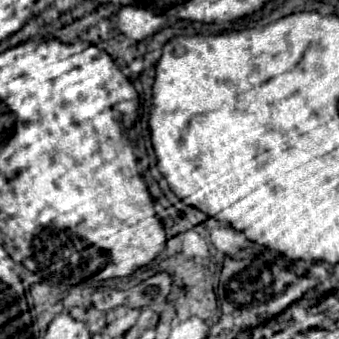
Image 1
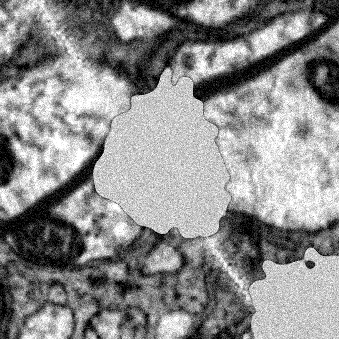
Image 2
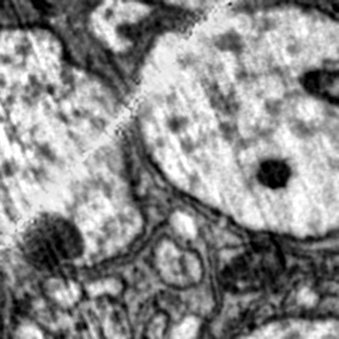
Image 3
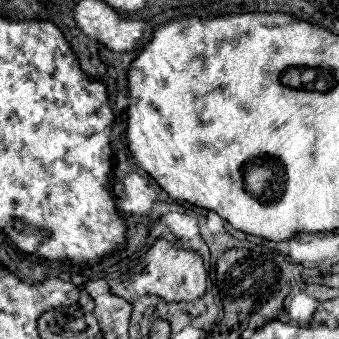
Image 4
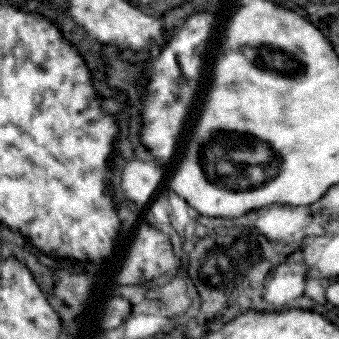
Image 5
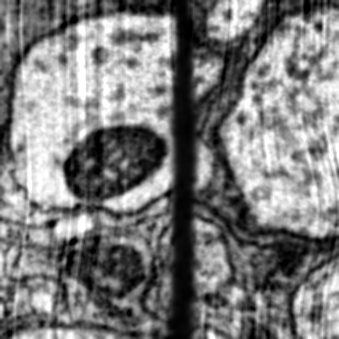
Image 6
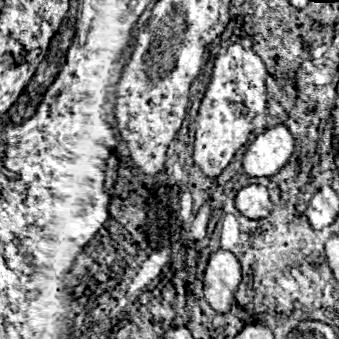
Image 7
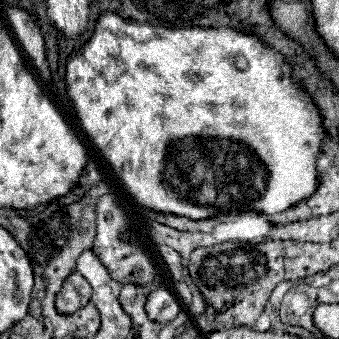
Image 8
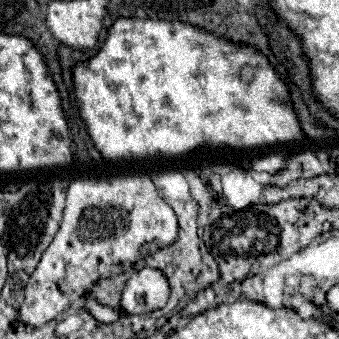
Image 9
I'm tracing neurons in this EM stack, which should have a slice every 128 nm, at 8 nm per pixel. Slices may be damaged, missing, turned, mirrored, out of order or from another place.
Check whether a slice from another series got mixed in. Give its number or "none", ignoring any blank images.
7

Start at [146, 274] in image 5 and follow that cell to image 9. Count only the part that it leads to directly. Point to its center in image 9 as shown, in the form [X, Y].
[110, 217]

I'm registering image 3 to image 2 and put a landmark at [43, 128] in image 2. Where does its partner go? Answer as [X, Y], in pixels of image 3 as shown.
[26, 110]

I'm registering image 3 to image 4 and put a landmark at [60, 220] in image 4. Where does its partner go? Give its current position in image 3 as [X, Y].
[67, 217]

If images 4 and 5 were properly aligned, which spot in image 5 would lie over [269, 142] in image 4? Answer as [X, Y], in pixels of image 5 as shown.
[258, 134]

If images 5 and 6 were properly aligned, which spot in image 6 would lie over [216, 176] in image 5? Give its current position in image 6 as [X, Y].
[119, 181]

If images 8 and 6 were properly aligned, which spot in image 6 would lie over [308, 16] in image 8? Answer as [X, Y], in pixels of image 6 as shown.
[27, 12]

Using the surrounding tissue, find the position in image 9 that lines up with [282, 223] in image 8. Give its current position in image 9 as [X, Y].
[293, 198]

